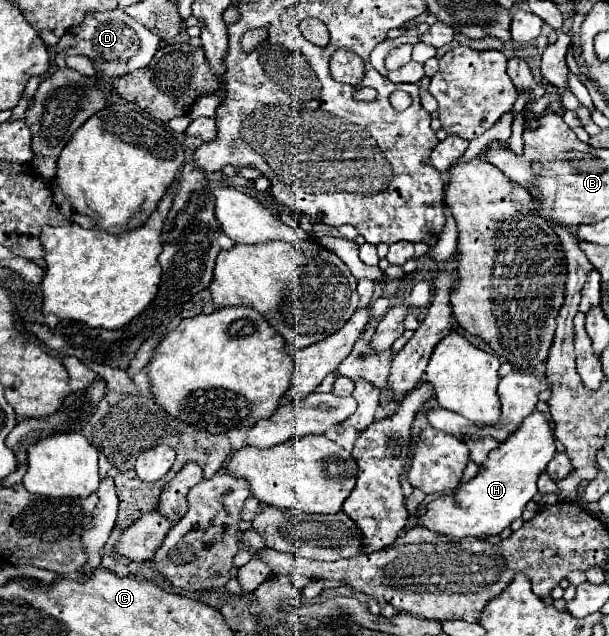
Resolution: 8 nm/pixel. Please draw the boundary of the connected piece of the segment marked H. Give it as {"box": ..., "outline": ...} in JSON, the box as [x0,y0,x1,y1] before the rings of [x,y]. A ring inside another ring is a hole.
{"box":[419,412,555,540],"outline":[[[533,412],[523,420],[523,424],[513,432],[499,448],[489,452],[487,460],[481,464],[479,474],[467,480],[451,496],[441,494],[429,502],[427,512],[421,516],[419,526],[429,528],[449,540],[461,540],[467,536],[487,540],[489,536],[499,536],[505,528],[519,518],[527,502],[537,494],[537,478],[547,468],[549,460],[555,456],[555,438],[541,412]]]}

